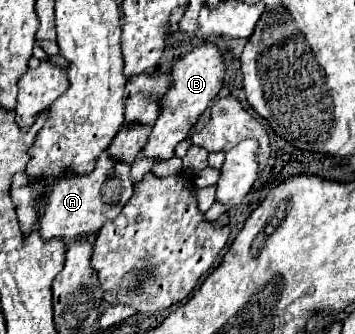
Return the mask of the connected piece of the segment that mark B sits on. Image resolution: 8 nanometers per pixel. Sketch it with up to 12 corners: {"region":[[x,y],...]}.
{"region":[[203,42],[175,62],[143,148],[167,160],[223,88],[225,58]]}

